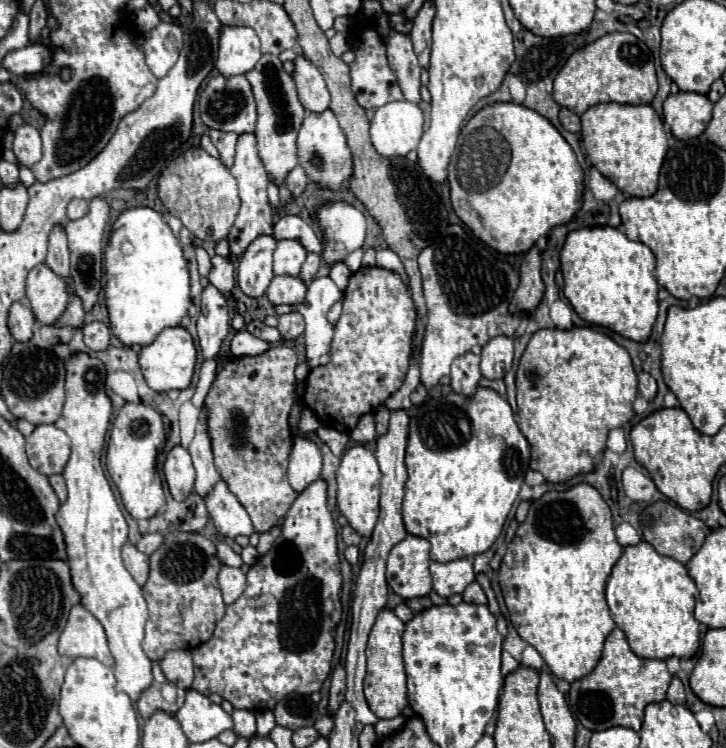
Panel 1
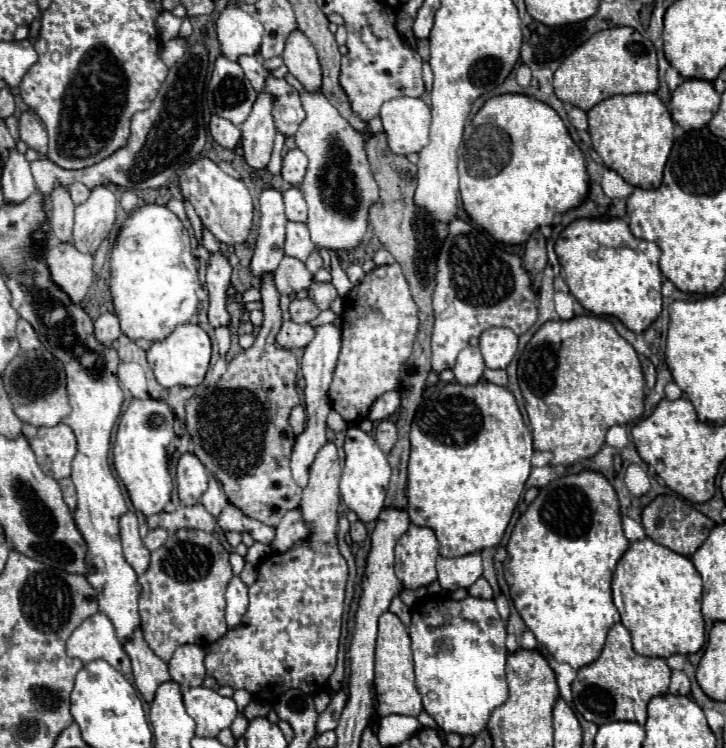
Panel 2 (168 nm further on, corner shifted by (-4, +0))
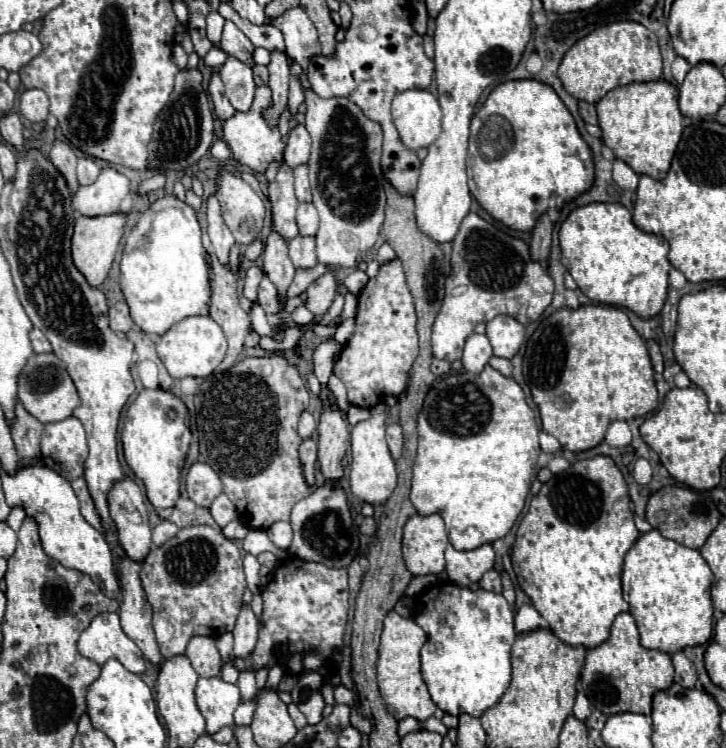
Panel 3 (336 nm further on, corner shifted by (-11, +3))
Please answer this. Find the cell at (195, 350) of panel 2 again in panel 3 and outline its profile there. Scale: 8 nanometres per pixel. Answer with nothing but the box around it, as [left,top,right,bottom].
[157,317,225,379]

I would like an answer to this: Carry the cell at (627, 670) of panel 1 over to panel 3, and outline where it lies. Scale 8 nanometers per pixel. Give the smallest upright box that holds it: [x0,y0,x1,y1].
[581,613,673,717]

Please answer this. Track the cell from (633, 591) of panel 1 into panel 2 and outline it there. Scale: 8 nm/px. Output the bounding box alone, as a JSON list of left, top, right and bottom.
[612,538,706,658]

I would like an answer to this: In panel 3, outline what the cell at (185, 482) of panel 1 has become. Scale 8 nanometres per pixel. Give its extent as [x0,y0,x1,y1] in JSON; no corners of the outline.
[187,461,223,507]

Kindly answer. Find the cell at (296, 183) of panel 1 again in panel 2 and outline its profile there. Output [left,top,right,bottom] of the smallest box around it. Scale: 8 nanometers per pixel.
[280,148,308,186]

